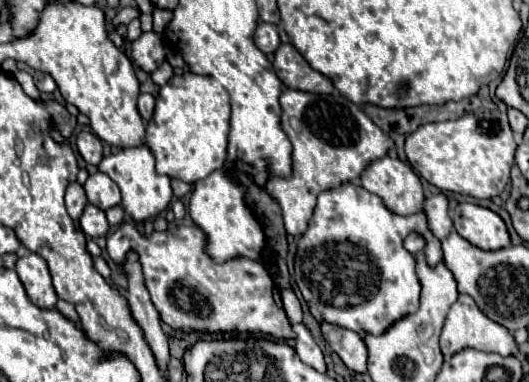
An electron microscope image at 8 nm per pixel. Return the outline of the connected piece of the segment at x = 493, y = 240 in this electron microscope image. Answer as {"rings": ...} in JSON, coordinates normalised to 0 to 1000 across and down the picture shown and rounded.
{"rings":[[[868,531],[856,558],[860,605],[905,652],[951,652],[966,641],[955,579],[928,547],[898,531]]]}

